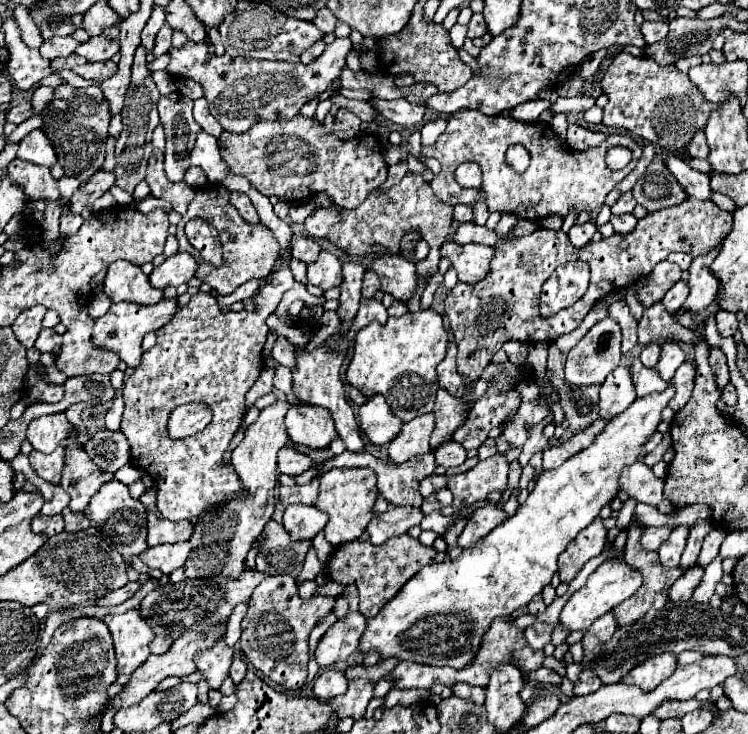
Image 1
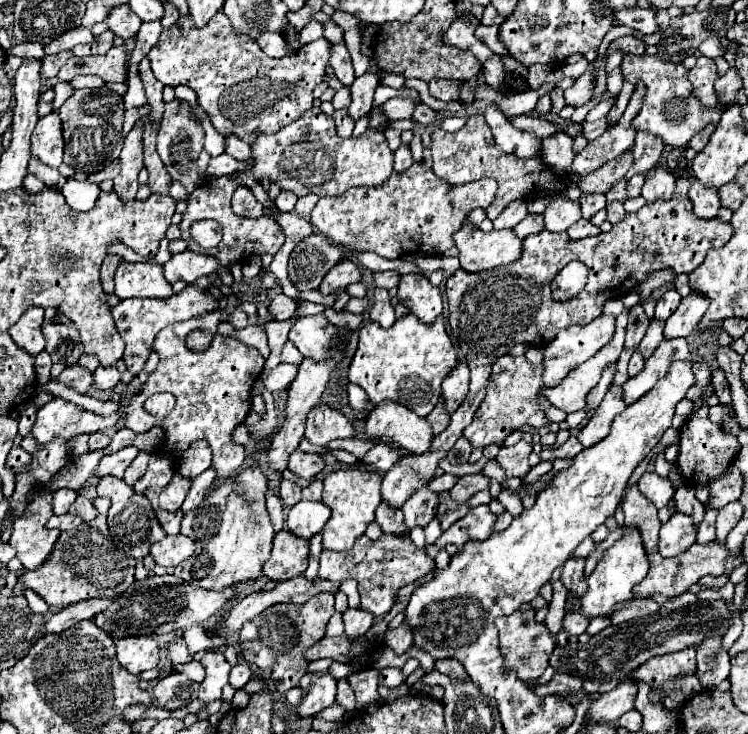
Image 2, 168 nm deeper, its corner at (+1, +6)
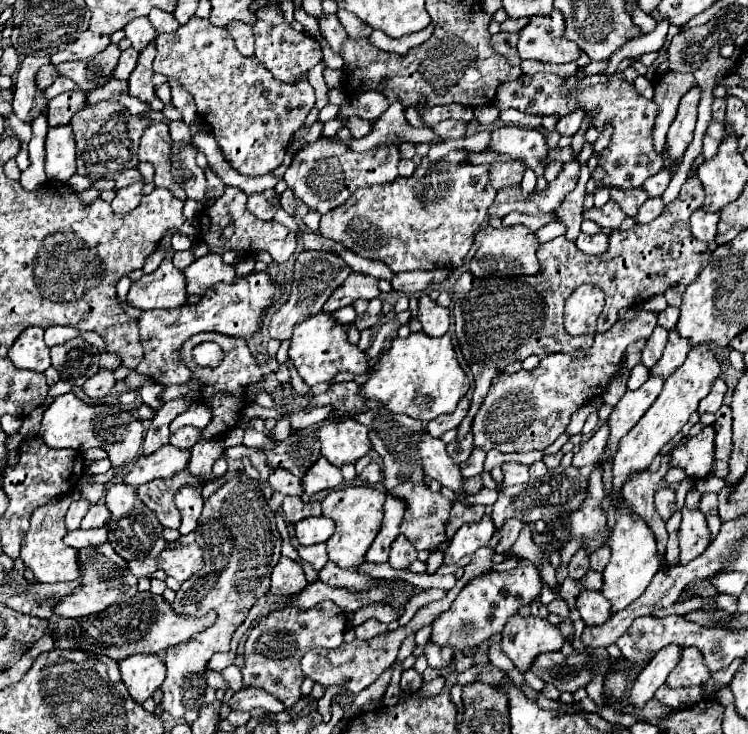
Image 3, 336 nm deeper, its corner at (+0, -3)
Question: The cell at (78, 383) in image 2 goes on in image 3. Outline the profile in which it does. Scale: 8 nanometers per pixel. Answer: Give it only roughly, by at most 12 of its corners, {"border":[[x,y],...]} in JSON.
{"border":[[100,369],[84,391],[92,399],[100,399],[116,385],[114,371]]}

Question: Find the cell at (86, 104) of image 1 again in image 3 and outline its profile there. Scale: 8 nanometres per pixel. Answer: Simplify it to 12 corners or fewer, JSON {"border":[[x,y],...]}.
{"border":[[122,103],[74,117],[78,175],[116,181],[138,165],[152,119]]}

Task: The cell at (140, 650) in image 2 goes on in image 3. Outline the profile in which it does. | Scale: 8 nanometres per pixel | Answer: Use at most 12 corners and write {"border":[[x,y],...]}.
{"border":[[158,655],[120,663],[120,677],[142,705],[162,685],[166,665]]}

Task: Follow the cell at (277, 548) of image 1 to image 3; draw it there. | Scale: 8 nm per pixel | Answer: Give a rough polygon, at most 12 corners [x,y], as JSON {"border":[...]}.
{"border":[[288,557],[272,571],[270,593],[298,595],[306,587],[302,567]]}

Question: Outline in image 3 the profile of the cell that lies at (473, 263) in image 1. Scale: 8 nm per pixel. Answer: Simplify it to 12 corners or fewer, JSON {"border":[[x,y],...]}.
{"border":[[490,227],[476,233],[476,277],[536,275],[536,233]]}

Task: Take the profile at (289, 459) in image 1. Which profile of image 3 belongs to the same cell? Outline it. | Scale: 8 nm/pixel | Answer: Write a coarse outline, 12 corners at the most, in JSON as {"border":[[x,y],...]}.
{"border":[[326,457],[316,461],[302,477],[308,495],[336,489],[342,471]]}

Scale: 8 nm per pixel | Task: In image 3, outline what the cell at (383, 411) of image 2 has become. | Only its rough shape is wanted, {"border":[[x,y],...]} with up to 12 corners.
{"border":[[422,435],[424,473],[466,497],[464,477],[442,439]]}

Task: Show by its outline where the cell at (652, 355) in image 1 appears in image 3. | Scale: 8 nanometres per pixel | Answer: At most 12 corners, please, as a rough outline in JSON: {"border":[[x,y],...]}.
{"border":[[660,325],[646,339],[642,363],[652,369],[662,357],[668,331]]}

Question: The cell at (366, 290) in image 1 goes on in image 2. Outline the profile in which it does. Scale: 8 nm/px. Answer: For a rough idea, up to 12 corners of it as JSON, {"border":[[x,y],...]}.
{"border":[[373,272],[377,288],[395,288],[397,272]]}

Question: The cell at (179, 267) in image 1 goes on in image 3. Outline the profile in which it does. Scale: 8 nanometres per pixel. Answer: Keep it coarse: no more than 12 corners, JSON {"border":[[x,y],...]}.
{"border":[[210,253],[184,269],[188,293],[236,279],[234,265]]}

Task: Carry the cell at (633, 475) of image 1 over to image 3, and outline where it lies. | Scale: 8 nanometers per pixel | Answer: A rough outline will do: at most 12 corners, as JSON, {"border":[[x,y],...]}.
{"border":[[660,489],[654,505],[668,521],[676,511],[674,491]]}

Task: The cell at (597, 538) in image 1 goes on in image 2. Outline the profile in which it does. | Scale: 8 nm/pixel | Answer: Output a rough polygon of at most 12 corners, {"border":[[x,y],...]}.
{"border":[[567,558],[561,582],[581,596],[583,558]]}

